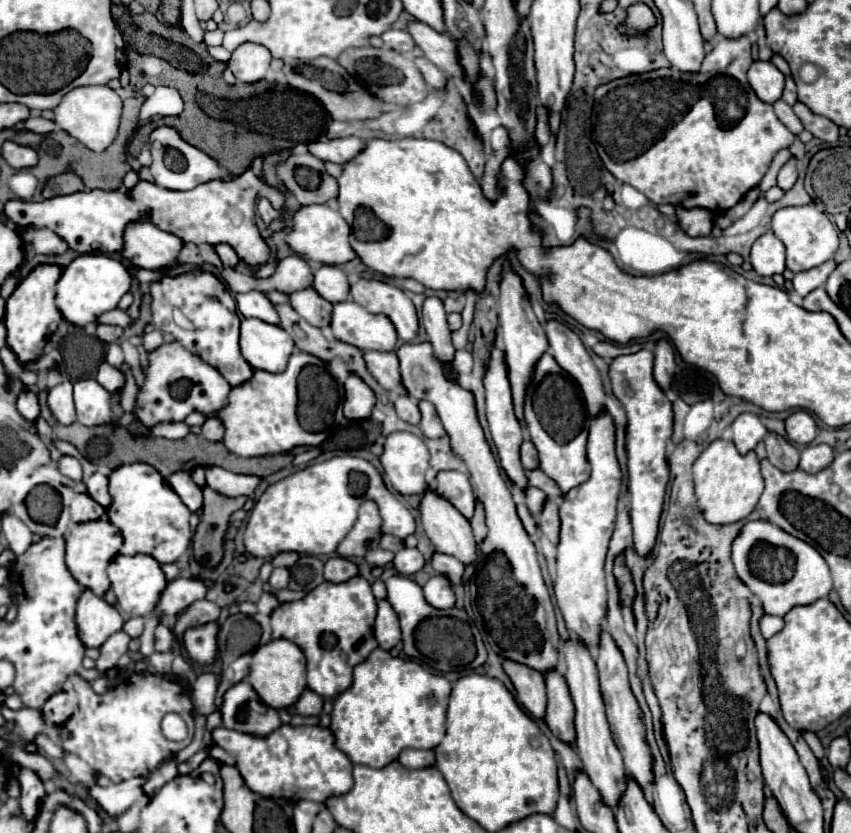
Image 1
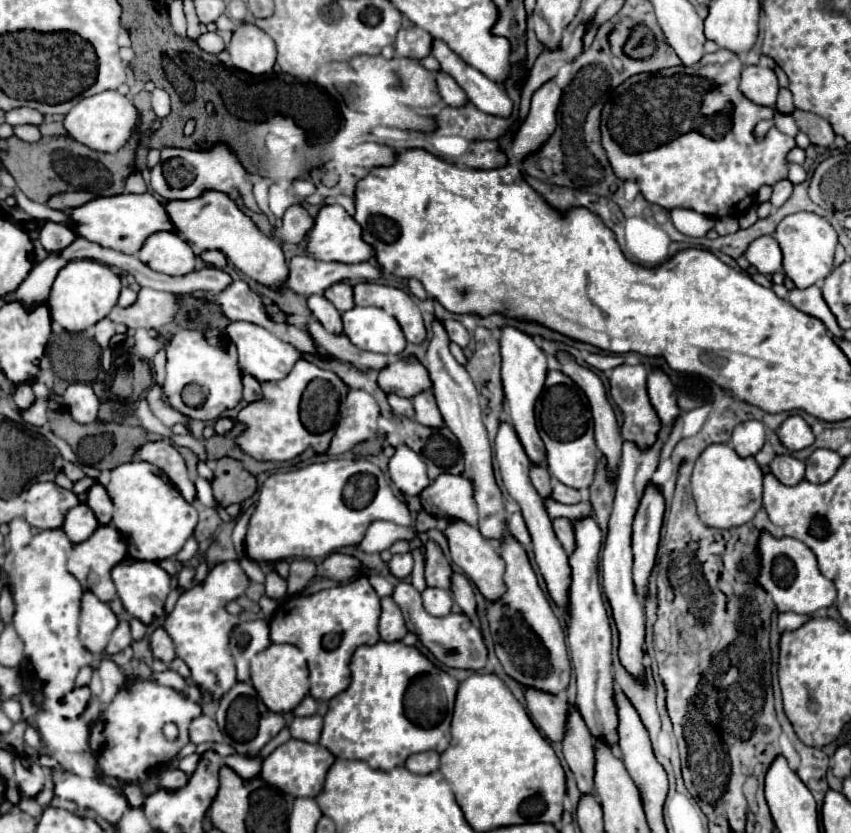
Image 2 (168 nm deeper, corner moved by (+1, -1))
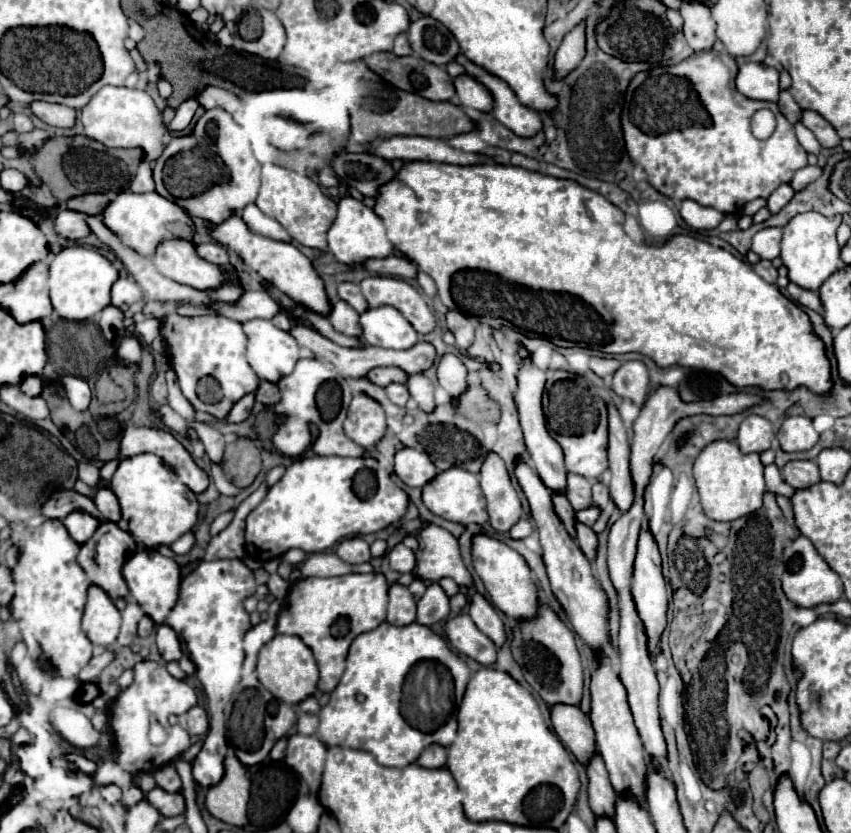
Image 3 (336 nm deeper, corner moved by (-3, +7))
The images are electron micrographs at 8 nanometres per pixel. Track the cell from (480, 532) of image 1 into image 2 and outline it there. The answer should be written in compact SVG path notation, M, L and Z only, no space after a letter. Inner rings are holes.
M433 320L433 338L427 348L425 356L425 366L429 370L429 376L433 380L433 394L437 398L437 406L441 410L441 416L447 424L447 428L457 436L461 448L463 448L463 460L465 460L465 472L463 476L471 480L473 492L475 492L475 502L479 508L479 532L485 538L499 540L505 530L507 530L507 518L505 518L505 506L501 498L501 490L495 482L493 476L493 466L491 466L491 444L487 440L487 430L481 422L481 410L479 410L479 396L477 388L467 374L465 366L461 366L451 350L449 350L449 336L447 330L439 320Z

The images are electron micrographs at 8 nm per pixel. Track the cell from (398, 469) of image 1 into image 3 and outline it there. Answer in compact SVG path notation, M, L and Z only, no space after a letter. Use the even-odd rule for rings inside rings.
M403 448L395 454L395 474L403 484L421 488L437 474L437 468L429 456L425 456L425 452Z

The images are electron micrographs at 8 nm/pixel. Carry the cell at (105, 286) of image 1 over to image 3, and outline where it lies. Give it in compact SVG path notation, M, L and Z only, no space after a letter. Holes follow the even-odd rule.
M71 246L49 260L49 290L55 312L65 320L89 320L111 302L111 286L119 278L113 264L95 248Z

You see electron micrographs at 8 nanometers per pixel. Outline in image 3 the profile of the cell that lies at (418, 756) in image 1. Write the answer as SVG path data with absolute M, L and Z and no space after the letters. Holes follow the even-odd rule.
M439 744L425 748L425 752L421 752L421 756L417 758L417 764L423 768L443 768L447 764L447 748Z

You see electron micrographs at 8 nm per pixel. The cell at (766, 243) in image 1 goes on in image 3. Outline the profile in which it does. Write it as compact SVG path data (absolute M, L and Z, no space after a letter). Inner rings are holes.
M763 228L753 236L751 250L765 260L773 260L781 250L781 228Z

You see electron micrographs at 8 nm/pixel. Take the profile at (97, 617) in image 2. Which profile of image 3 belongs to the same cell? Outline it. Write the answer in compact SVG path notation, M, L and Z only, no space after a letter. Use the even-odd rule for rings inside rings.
M91 586L87 592L87 604L83 614L83 632L95 644L109 648L119 634L121 614L115 608L113 600L97 586Z

